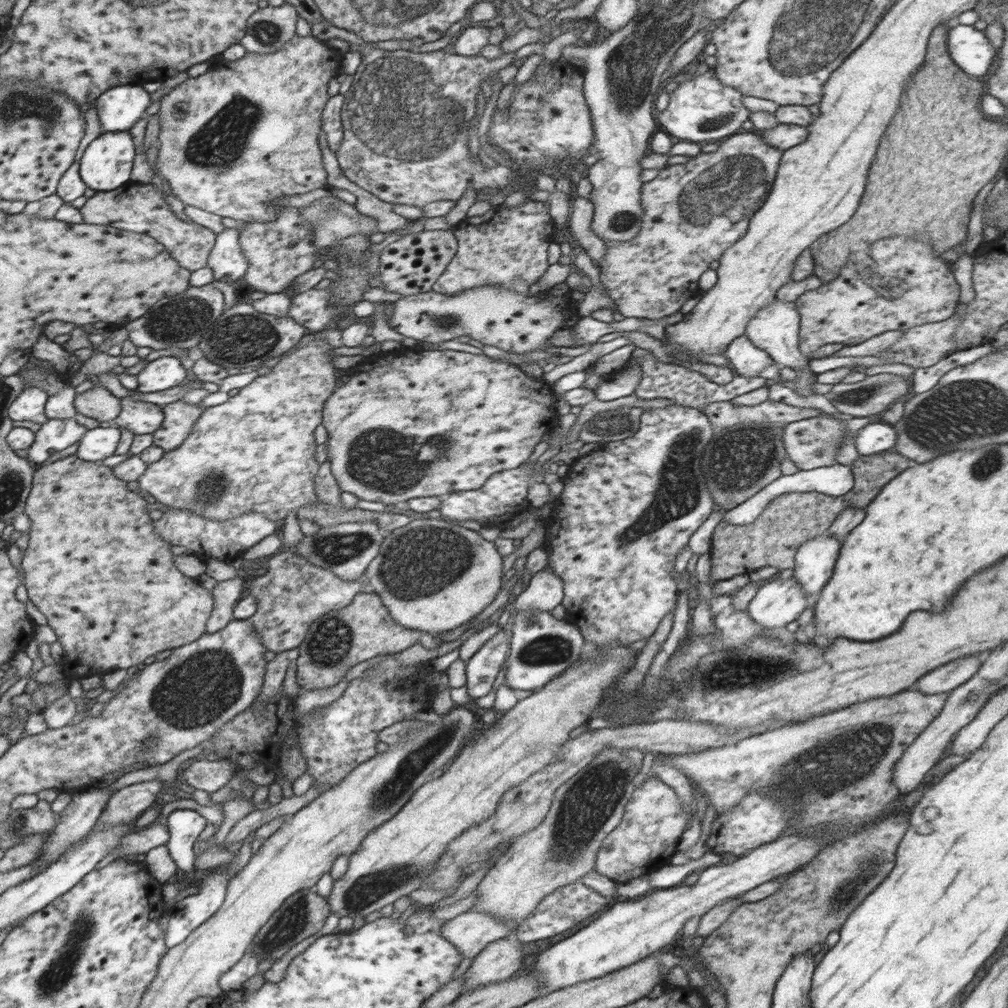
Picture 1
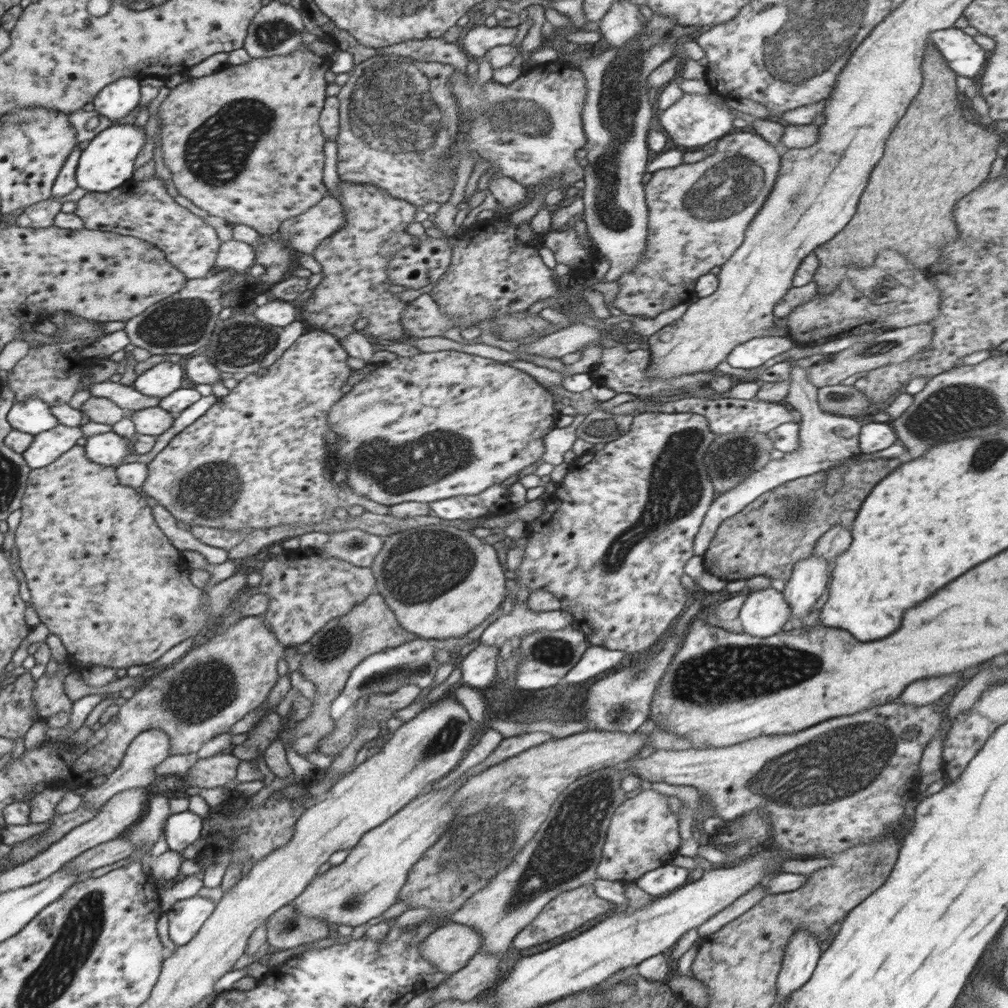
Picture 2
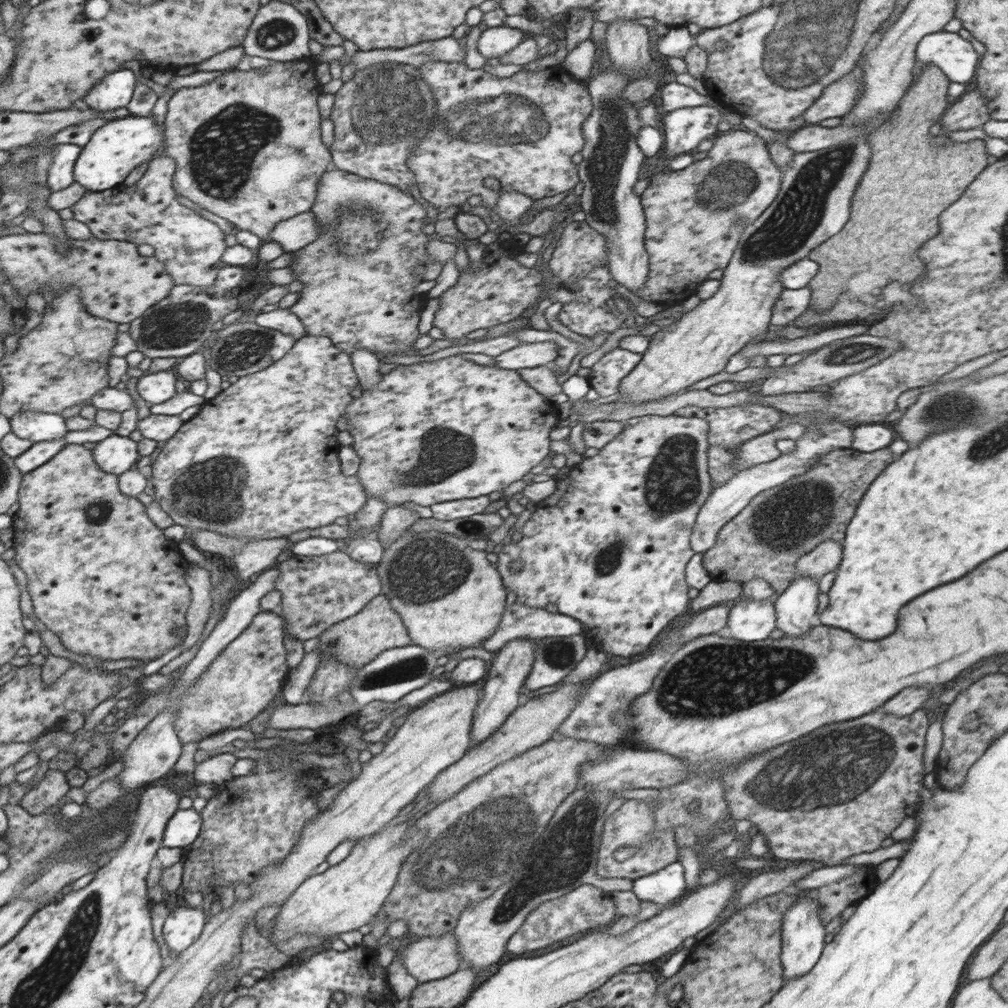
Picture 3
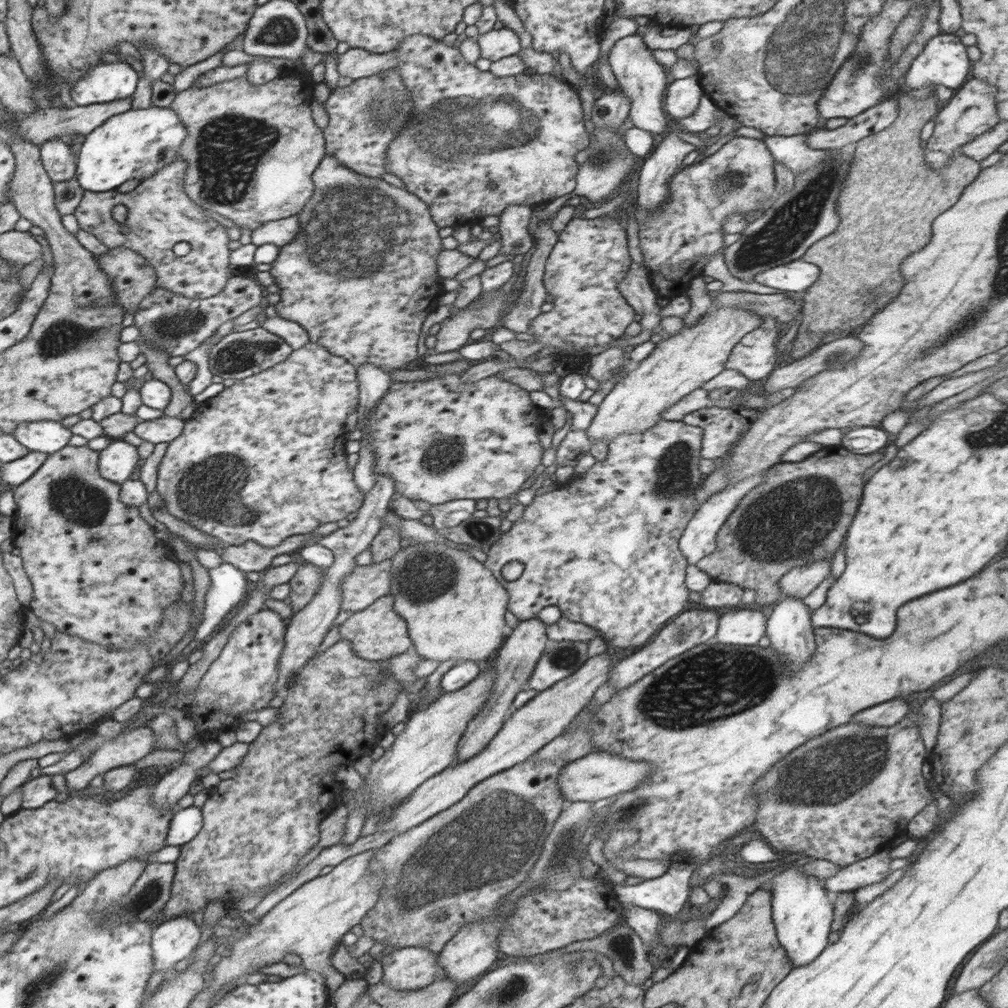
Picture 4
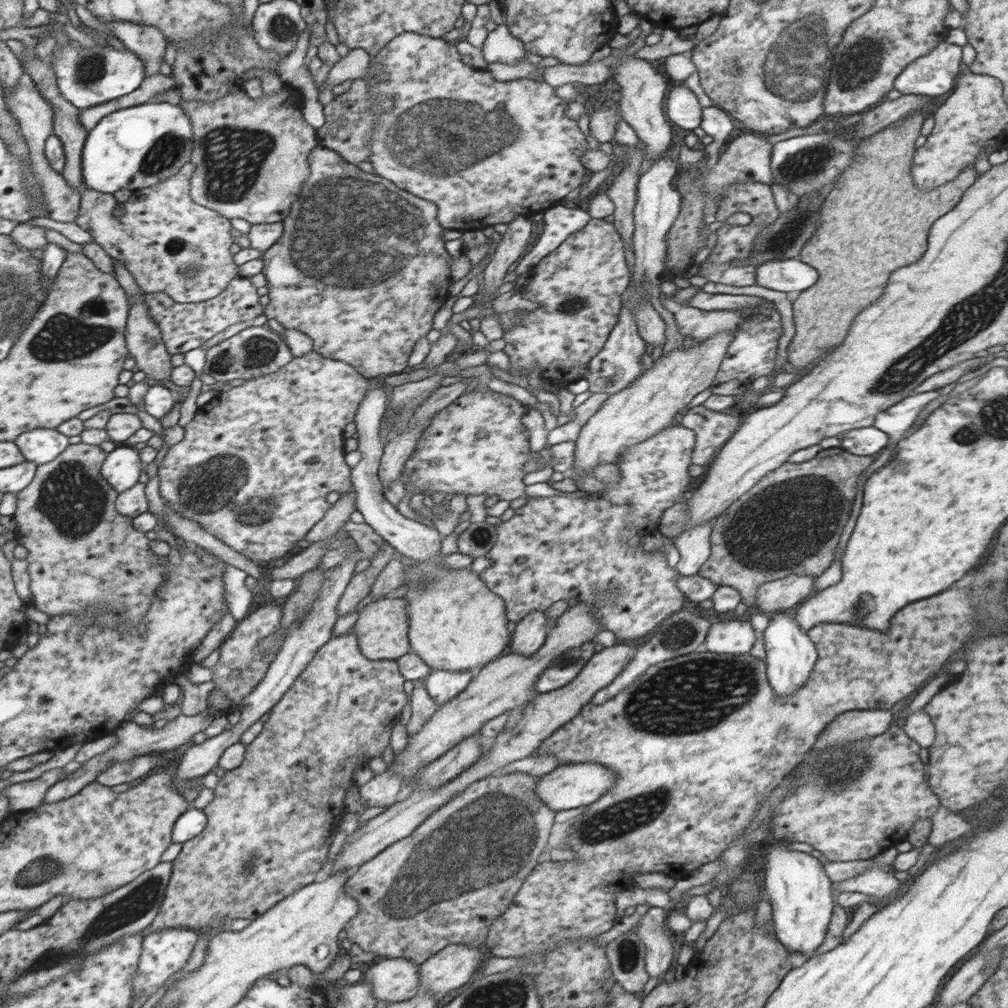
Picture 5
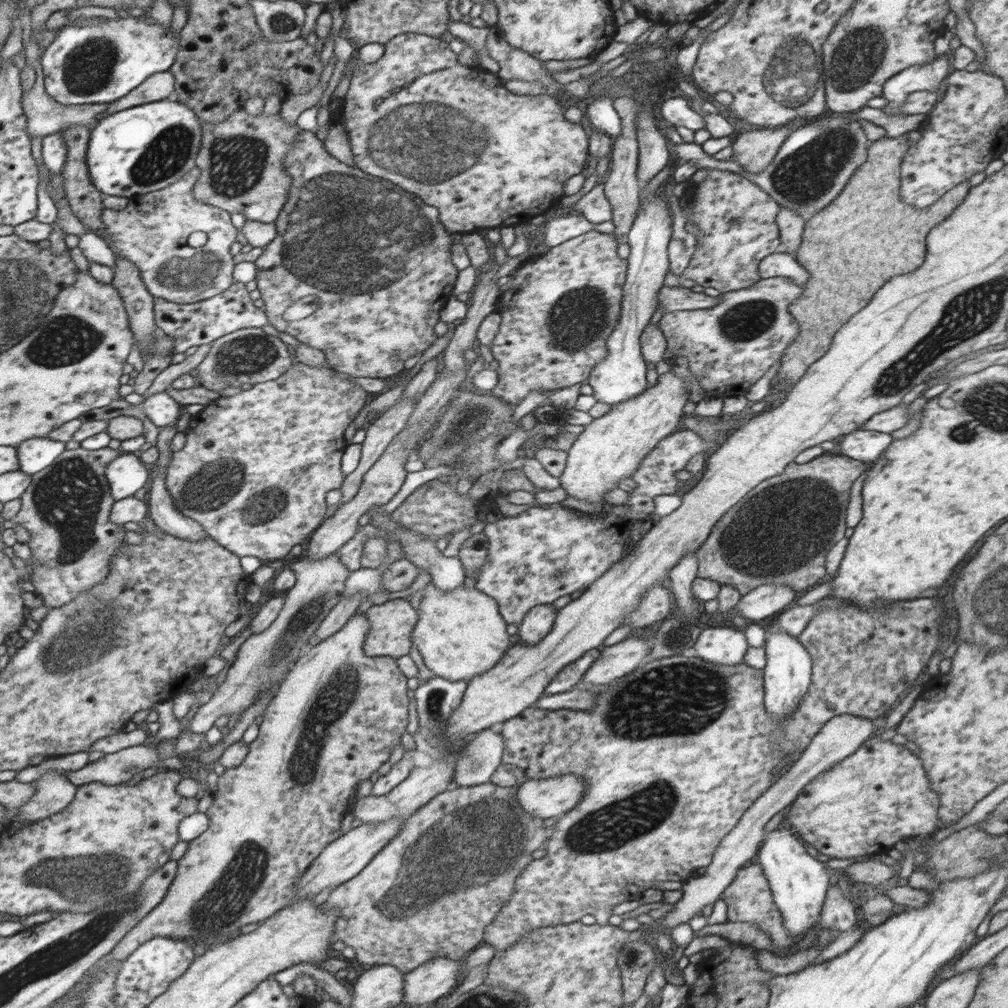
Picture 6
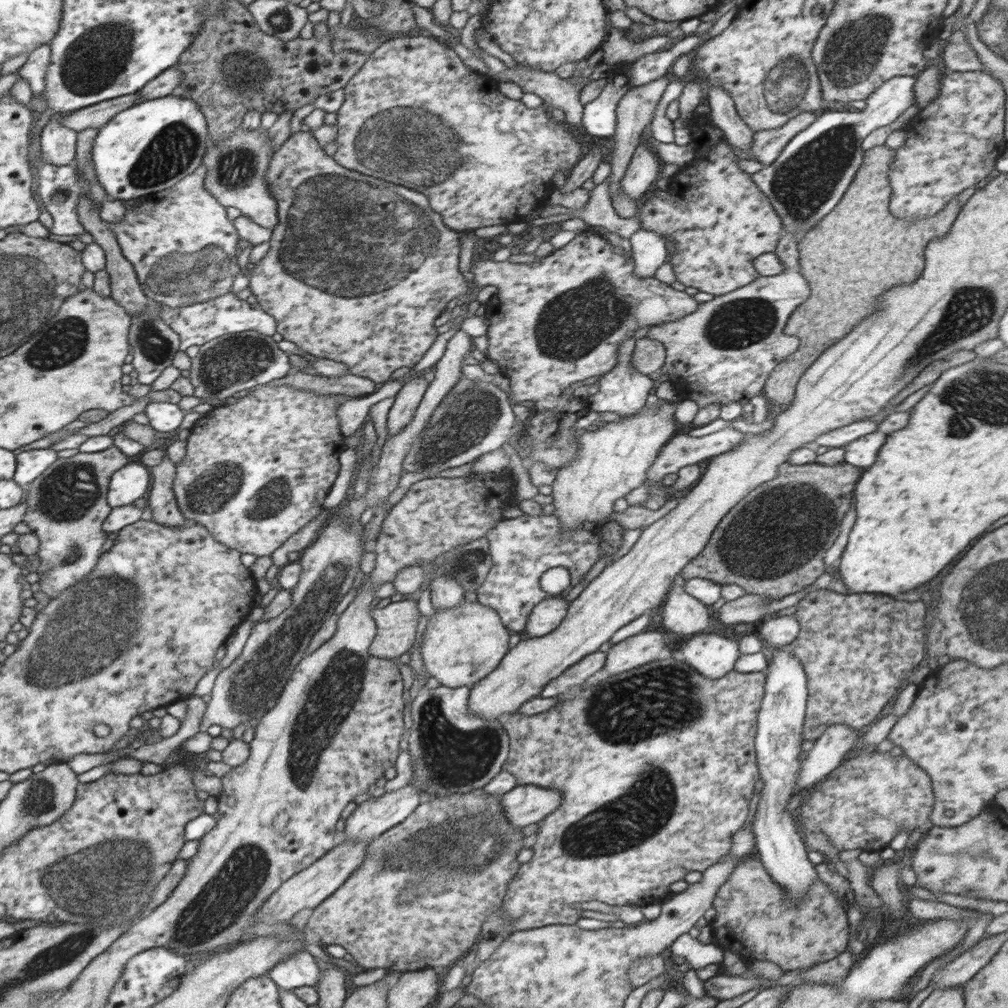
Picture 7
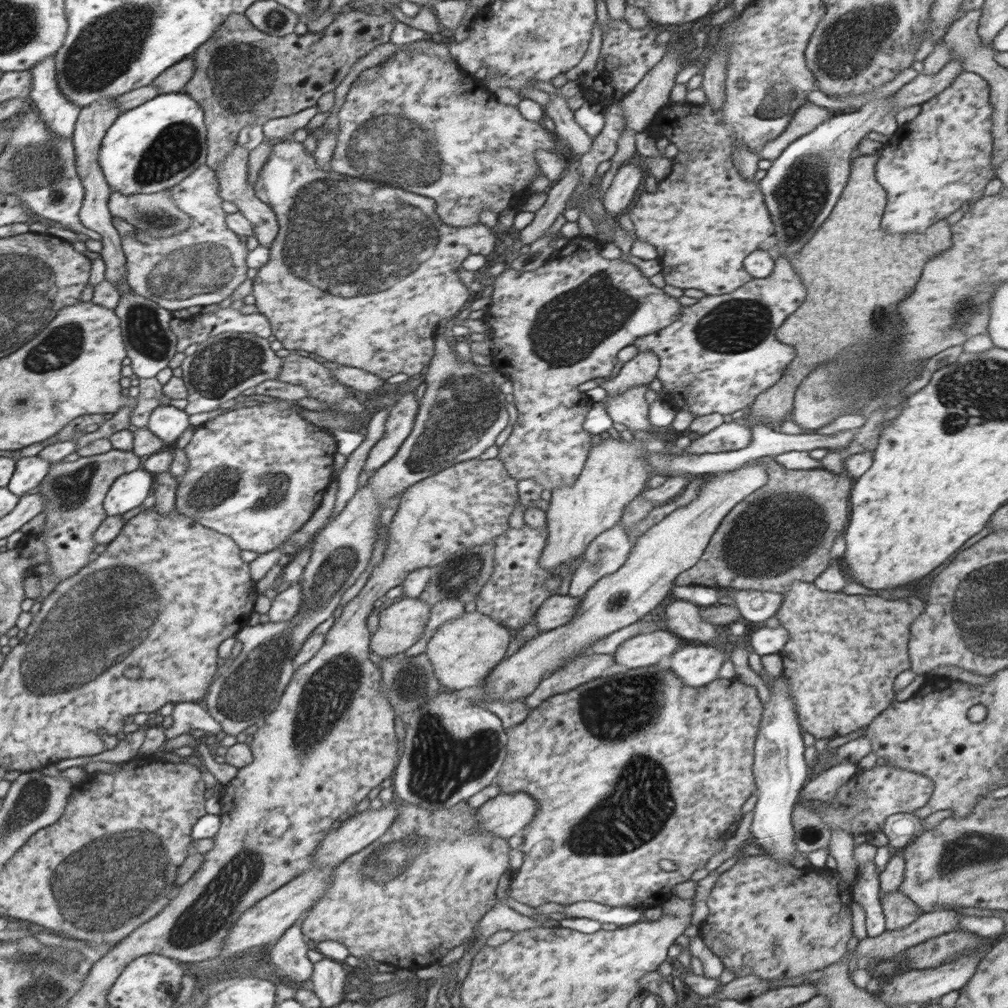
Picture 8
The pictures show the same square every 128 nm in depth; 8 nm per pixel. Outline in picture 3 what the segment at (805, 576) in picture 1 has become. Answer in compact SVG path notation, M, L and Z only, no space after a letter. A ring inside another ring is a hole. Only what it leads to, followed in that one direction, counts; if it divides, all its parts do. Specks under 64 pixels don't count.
M798 577L779 595L775 603L776 629L786 637L798 637L810 631L815 621L821 594L819 581L814 577Z

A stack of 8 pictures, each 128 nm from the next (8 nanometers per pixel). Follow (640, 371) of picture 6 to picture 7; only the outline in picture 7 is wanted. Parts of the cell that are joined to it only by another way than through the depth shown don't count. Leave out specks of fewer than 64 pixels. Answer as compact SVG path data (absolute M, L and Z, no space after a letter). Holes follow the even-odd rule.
M642 228L629 239L634 260L634 276L653 278L656 270L669 261L670 247L666 240L660 233ZM634 334L628 335L626 339L620 341L618 345L618 362L612 370L608 371L606 375L602 375L598 381L598 393L594 396L588 397L586 400L589 403L588 409L594 412L615 412L620 417L630 417L634 413L640 411L646 400L650 390L654 385L654 381L638 372L636 367L632 367L632 354L634 354L634 346L636 346L636 336Z

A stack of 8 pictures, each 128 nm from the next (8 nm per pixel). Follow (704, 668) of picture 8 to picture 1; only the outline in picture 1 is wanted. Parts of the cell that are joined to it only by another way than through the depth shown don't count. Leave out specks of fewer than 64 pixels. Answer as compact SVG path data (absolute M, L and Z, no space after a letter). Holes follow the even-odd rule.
M796 577L779 578L762 584L746 611L766 630L782 628L804 615L809 608L808 597Z

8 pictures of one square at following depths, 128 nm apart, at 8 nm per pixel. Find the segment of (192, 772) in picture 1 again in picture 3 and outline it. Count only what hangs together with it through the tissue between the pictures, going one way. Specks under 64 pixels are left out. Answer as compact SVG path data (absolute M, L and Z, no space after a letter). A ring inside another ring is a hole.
M222 753L206 759L195 766L194 780L201 784L214 783L223 786L232 780L232 766L237 761L233 753Z

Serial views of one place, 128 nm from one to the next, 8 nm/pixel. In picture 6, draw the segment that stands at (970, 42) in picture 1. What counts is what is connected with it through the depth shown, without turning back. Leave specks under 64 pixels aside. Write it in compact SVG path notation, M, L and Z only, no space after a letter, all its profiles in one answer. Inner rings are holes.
M953 31L953 38L948 52L938 55L929 64L905 68L899 74L892 76L883 89L883 96L888 99L887 106L882 111L887 114L896 114L897 109L904 105L907 97L917 91L936 93L940 85L950 75L950 58L961 45L960 39Z

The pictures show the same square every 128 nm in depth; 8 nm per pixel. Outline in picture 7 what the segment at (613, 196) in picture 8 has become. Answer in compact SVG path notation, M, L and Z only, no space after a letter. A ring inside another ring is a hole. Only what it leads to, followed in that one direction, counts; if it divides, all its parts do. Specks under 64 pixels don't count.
M640 143L624 172L624 179L621 183L623 194L634 200L639 200L658 180L660 172L660 158L654 153L654 149L648 143Z

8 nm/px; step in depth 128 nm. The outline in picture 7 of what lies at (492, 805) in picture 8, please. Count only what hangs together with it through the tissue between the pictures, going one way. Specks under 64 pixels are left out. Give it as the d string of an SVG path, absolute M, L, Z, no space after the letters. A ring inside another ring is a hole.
M518 785L503 794L500 803L503 804L508 821L514 827L524 827L541 822L555 812L562 805L562 793L540 785Z

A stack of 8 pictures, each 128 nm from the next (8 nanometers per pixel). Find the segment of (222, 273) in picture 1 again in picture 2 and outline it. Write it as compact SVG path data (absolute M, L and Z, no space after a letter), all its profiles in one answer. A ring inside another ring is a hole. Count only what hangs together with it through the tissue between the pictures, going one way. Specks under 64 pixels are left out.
M232 239L222 242L218 248L215 266L220 270L234 270L236 273L244 273L254 263L254 258L258 257L258 251L255 247L246 242Z

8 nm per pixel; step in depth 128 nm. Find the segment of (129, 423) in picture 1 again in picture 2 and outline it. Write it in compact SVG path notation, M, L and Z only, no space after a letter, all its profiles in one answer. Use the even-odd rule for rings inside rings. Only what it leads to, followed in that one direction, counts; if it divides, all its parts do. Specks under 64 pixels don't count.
M158 405L127 412L134 422L135 430L141 435L160 436L170 428L176 415L168 412Z

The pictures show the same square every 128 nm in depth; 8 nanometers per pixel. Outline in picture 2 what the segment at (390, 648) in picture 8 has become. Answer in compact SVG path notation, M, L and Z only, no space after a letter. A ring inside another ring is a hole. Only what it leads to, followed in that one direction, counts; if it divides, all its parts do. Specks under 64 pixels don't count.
M376 592L368 596L361 604L354 606L348 614L328 621L326 626L309 640L312 649L304 655L298 670L308 682L312 682L316 686L311 713L292 731L290 728L286 729L282 733L282 742L284 744L292 742L292 748L302 757L315 752L319 740L326 737L328 733L332 733L332 729L334 729L335 724L330 717L331 702L345 687L352 670L368 656L388 650L388 648L396 648L396 646L406 644L416 638L414 633L408 632L400 626L394 612L385 604L385 599Z

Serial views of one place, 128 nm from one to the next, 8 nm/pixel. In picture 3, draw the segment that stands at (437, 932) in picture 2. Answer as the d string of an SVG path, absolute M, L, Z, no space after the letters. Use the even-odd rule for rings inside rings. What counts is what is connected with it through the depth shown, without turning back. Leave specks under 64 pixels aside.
M453 931L436 937L414 940L408 946L396 951L395 955L402 959L404 967L416 978L418 984L446 978L463 967L462 957L458 955L458 941Z

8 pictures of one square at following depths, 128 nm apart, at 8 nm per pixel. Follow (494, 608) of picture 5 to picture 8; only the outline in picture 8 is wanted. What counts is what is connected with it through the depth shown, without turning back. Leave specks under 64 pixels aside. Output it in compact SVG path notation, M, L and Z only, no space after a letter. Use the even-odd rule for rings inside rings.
M464 612L436 629L425 653L432 664L436 679L450 690L463 692L468 687L483 686L491 671L503 660L512 630L480 612Z

